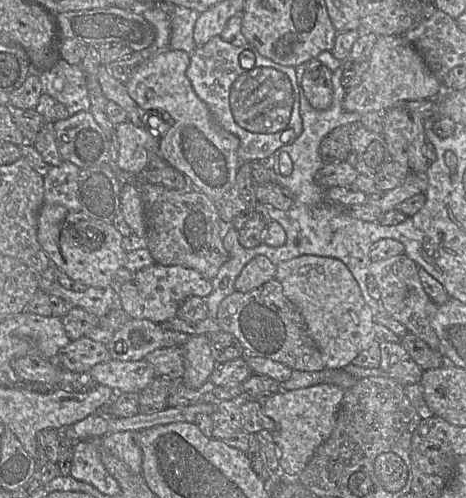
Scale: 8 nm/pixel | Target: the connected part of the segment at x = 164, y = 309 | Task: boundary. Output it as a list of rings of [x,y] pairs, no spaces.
[[[155,263],[137,271],[132,281],[122,284],[117,289],[121,308],[132,319],[147,319],[161,324],[175,318],[179,307],[187,298],[192,296],[206,298],[212,292],[212,284],[194,269]]]

